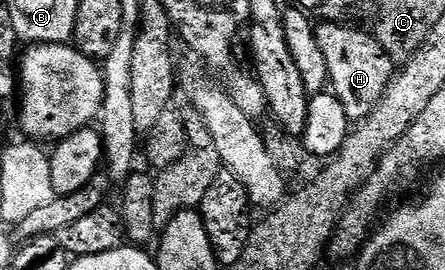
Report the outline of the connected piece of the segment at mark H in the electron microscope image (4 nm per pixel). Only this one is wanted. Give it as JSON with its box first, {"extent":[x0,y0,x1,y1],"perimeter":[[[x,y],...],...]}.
{"extent":[316,23,397,122],"perimeter":[[[320,23],[316,26],[316,39],[327,60],[329,87],[343,104],[344,113],[350,122],[366,118],[385,94],[397,71],[385,49],[366,30],[365,32],[339,23]]]}

